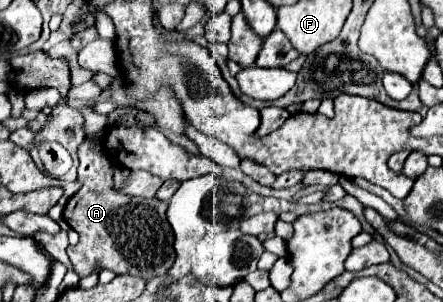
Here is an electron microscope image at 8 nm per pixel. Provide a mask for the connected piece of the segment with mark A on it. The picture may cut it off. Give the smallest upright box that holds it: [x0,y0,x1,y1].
[65,140,175,280]

